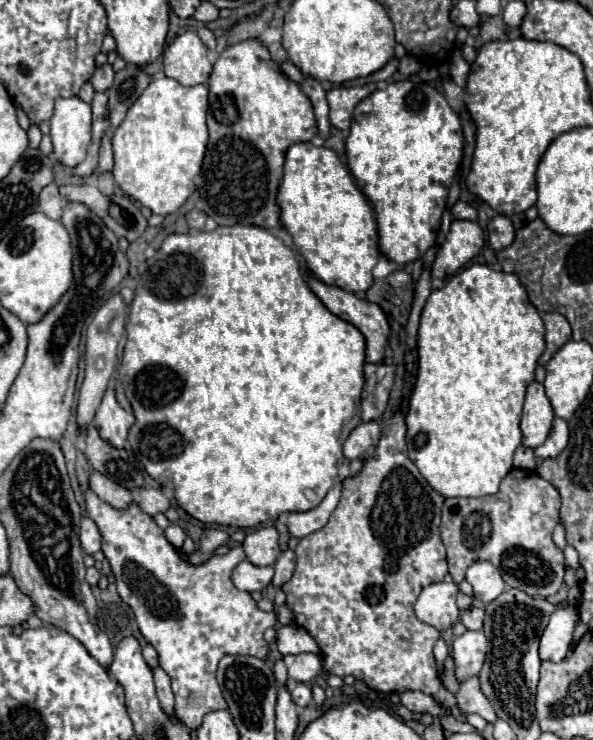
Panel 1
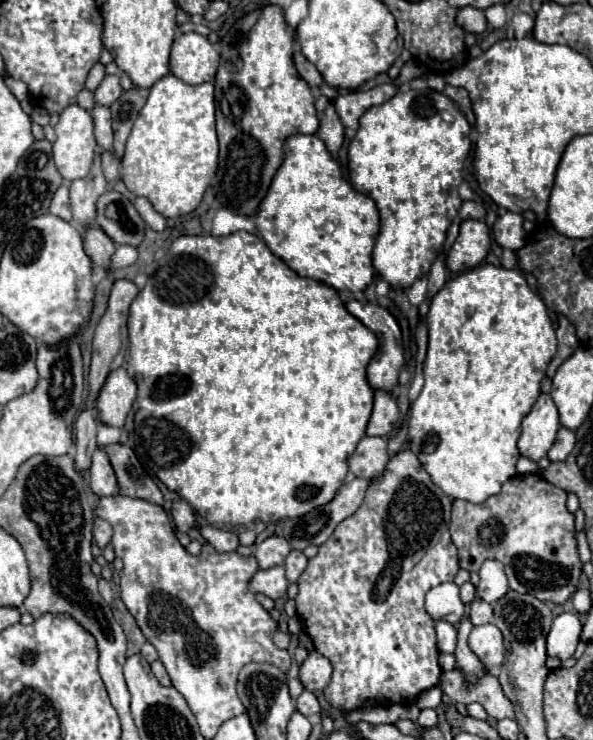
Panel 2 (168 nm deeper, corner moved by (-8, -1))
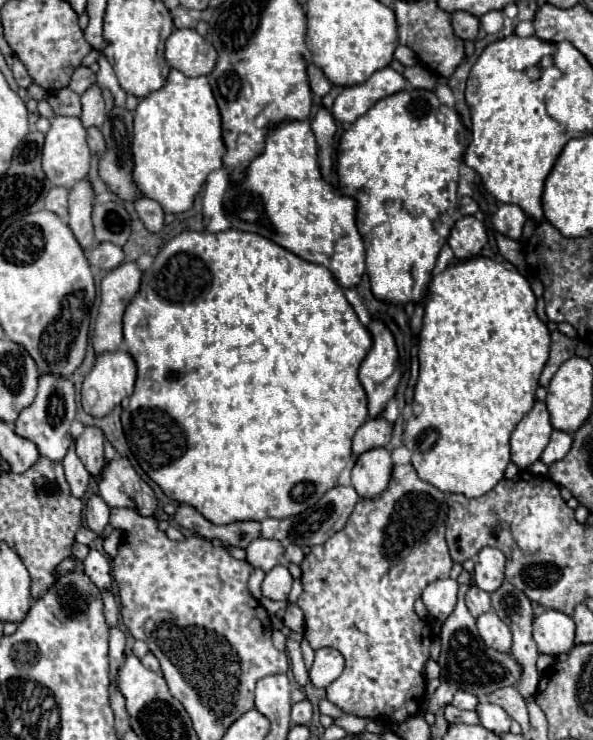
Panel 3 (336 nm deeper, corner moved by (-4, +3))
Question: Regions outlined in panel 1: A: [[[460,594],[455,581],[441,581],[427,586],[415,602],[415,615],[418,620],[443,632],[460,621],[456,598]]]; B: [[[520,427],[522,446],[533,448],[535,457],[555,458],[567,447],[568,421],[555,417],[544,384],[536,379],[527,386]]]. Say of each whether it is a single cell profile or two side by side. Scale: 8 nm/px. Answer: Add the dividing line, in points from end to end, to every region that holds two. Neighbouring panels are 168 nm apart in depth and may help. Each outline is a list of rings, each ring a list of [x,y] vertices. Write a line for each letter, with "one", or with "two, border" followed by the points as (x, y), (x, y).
A: one
B: two, border (556, 417), (551, 423), (548, 436), (533, 448)

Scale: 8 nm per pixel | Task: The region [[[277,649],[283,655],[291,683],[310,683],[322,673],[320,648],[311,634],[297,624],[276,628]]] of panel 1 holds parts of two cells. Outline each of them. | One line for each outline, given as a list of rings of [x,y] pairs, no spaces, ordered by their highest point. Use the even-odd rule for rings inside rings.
[[[297,624],[279,625],[276,628],[276,642],[277,649],[283,656],[304,653],[320,655],[317,641]]]
[[[304,653],[293,656],[289,654],[283,656],[282,660],[286,664],[291,683],[304,682],[311,684],[311,681],[322,673],[323,660],[321,660],[321,655]]]

